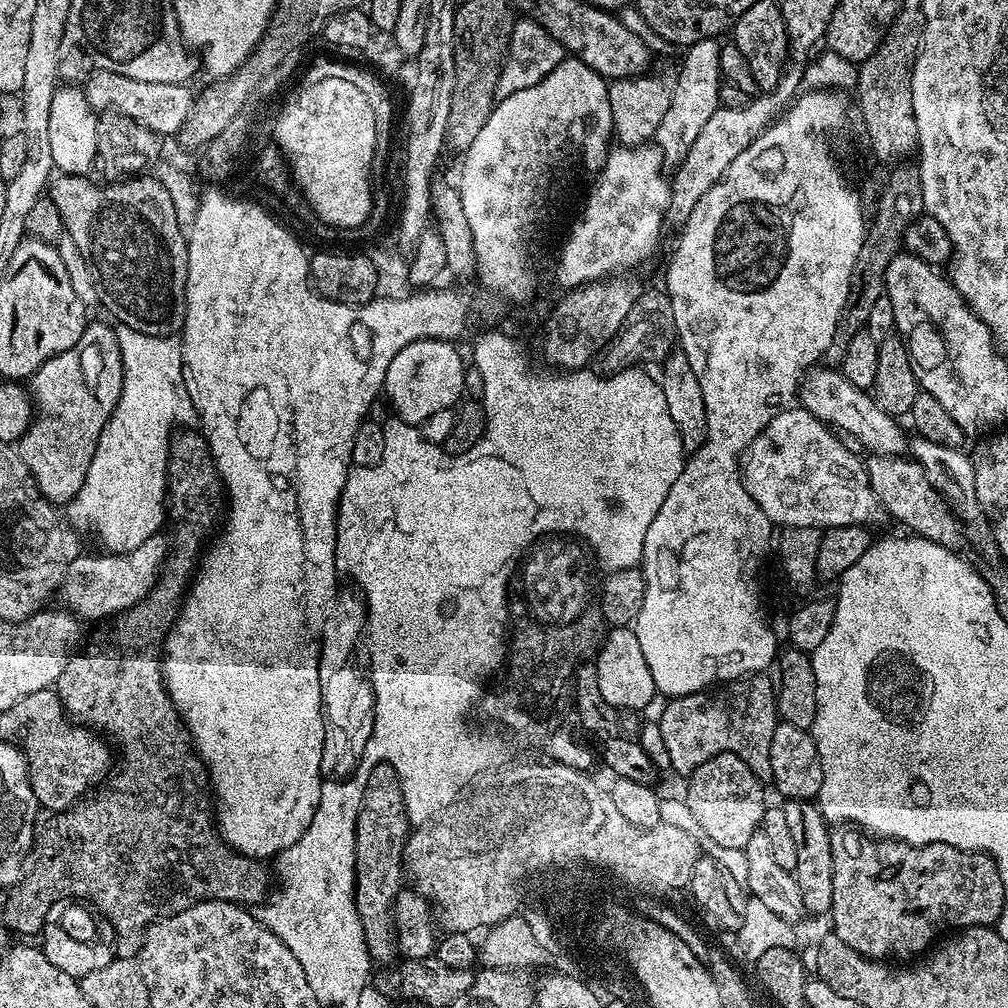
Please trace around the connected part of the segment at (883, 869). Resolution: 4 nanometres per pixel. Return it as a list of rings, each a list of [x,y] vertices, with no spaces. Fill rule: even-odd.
[[[836,826],[832,828],[832,857],[834,858],[834,898],[832,899],[831,931],[846,946],[854,946],[858,954],[871,956],[873,960],[884,960],[887,952],[893,952],[900,958],[916,958],[929,951],[933,947],[936,935],[943,928],[948,930],[963,930],[969,926],[992,926],[1000,919],[1002,910],[1006,907],[1006,890],[1002,886],[1002,878],[998,874],[998,866],[992,861],[991,856],[986,852],[967,852],[961,848],[952,848],[943,842],[929,842],[927,844],[907,844],[901,840],[889,840],[887,838],[873,838],[863,831],[852,826]]]

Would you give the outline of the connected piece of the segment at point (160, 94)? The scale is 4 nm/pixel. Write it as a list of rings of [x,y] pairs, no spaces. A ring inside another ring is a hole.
[[[94,72],[91,76],[87,77],[86,83],[83,85],[84,90],[84,96],[87,98],[87,100],[90,102],[90,106],[92,109],[94,109],[97,113],[103,113],[106,111],[113,111],[118,112],[124,116],[128,116],[130,119],[132,119],[136,123],[140,123],[144,127],[148,127],[151,131],[160,133],[164,138],[172,138],[177,135],[180,128],[184,126],[184,124],[187,122],[188,118],[188,112],[192,108],[192,103],[194,101],[193,93],[188,93],[189,90],[185,85],[183,84],[155,84],[154,82],[138,82],[134,78],[126,78],[122,74],[114,74],[113,72]]]

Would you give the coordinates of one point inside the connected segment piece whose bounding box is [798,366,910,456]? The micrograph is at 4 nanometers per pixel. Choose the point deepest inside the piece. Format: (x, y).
(832, 398)

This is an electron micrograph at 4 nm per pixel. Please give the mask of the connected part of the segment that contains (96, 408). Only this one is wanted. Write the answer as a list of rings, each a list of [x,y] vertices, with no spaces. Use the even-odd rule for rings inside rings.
[[[89,323],[82,338],[78,338],[78,342],[70,346],[70,350],[62,350],[62,354],[50,358],[30,377],[34,415],[32,425],[20,436],[18,451],[38,490],[54,506],[68,505],[78,494],[78,490],[82,490],[82,482],[86,482],[86,470],[90,470],[98,438],[106,422],[114,414],[114,406],[118,406],[118,398],[122,394],[122,350],[118,350],[116,328],[111,323],[108,324]]]

